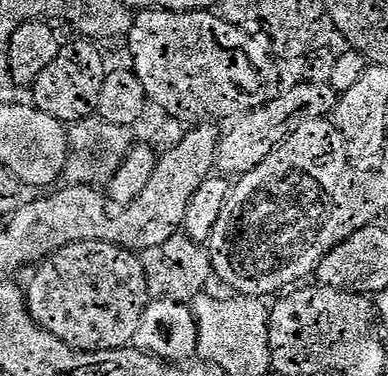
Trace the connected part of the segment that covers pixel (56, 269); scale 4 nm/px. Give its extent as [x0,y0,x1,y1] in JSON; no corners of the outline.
[24,236,148,350]

